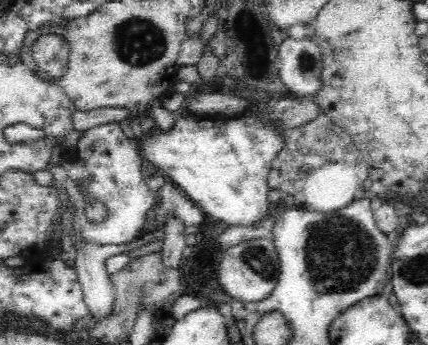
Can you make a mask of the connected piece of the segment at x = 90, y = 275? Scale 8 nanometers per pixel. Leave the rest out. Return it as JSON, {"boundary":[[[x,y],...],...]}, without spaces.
{"boundary":[[[74,239],[78,281],[82,286],[84,302],[92,319],[103,321],[113,313],[115,290],[110,275],[105,270],[104,261],[110,255],[121,255],[127,252],[129,243],[111,243],[111,245],[95,245],[85,243],[82,239]]]}

